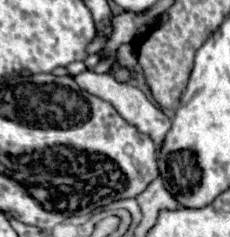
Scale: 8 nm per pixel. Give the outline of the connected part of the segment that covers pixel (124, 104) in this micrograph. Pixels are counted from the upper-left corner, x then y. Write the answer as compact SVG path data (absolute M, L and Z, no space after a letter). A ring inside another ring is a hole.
M90 70L78 74L74 80L76 80L76 84L82 90L86 90L86 92L90 92L90 94L106 100L106 102L110 102L128 124L136 126L142 134L146 134L154 142L154 146L160 150L160 146L162 146L162 142L164 142L164 138L166 138L166 134L170 130L170 118L160 108L156 108L136 86L132 86L132 84L120 84L110 74L94 74Z

